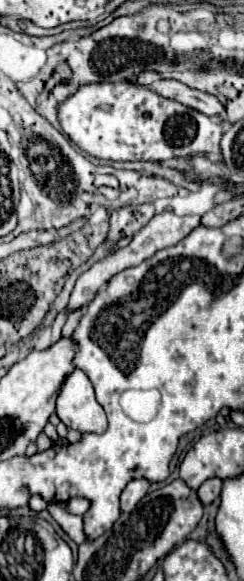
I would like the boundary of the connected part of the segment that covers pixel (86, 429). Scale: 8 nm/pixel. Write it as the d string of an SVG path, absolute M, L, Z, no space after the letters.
M74 369L58 395L56 413L68 429L80 433L104 433L108 427L106 413L96 401L94 387L82 369Z

